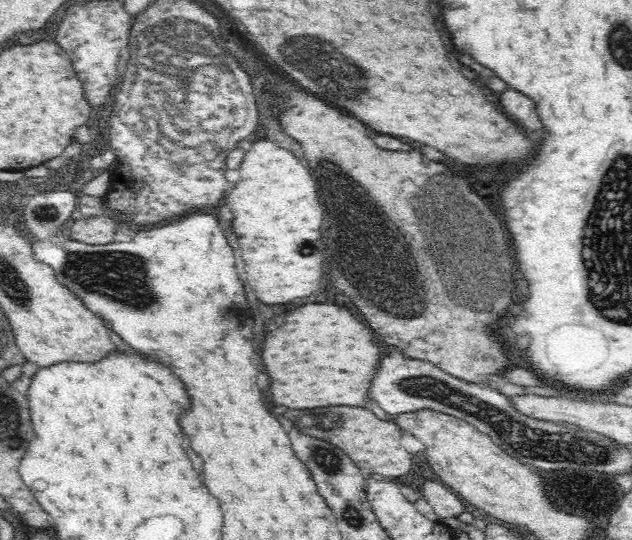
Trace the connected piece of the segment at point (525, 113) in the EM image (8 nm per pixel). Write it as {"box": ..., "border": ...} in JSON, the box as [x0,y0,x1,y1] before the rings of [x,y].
{"box":[500,89,542,129],"border":[[[506,89],[500,93],[500,103],[526,129],[538,129],[542,125],[540,115],[536,113],[536,103],[530,97],[526,97],[524,93]]]}

